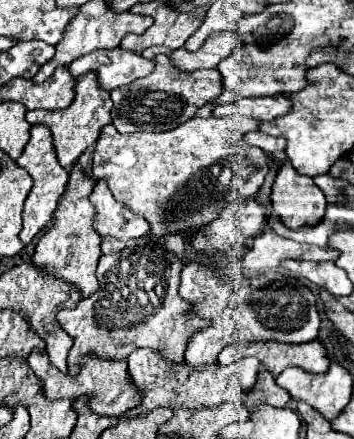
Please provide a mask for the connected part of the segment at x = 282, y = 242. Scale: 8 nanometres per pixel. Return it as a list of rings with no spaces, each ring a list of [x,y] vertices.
[[[264,231],[262,235],[256,237],[252,249],[248,249],[240,261],[240,267],[246,269],[250,267],[250,271],[262,271],[262,269],[274,269],[280,261],[284,259],[300,259],[300,261],[312,261],[312,263],[322,263],[322,261],[334,261],[338,255],[338,251],[334,249],[326,249],[326,247],[312,247],[312,245],[298,245],[292,243],[290,239],[284,239],[280,235],[276,235],[274,231]]]

